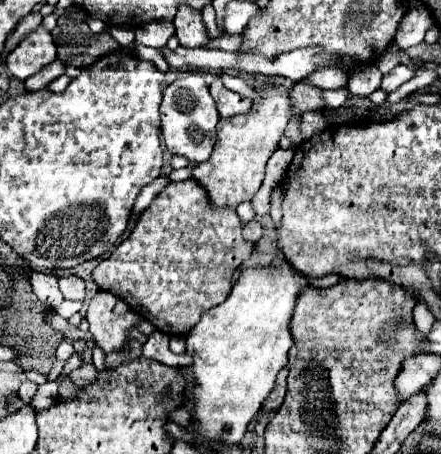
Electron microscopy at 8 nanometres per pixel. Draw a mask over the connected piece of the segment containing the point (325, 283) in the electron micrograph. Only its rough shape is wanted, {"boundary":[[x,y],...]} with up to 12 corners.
{"boundary":[[329,274],[322,278],[307,277],[314,288],[328,288],[337,284],[341,277]]}

